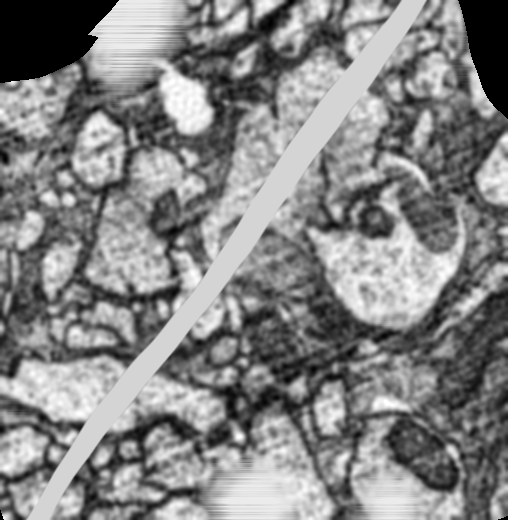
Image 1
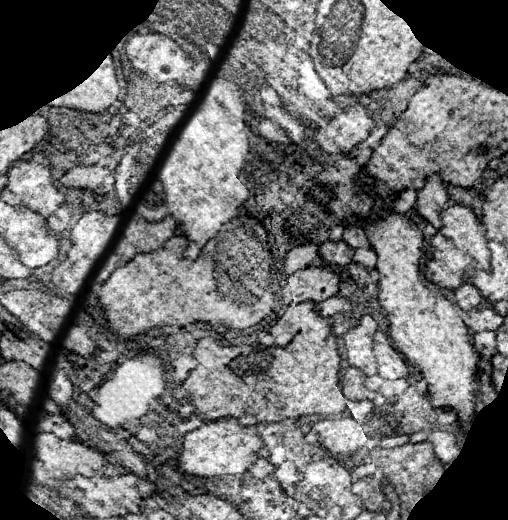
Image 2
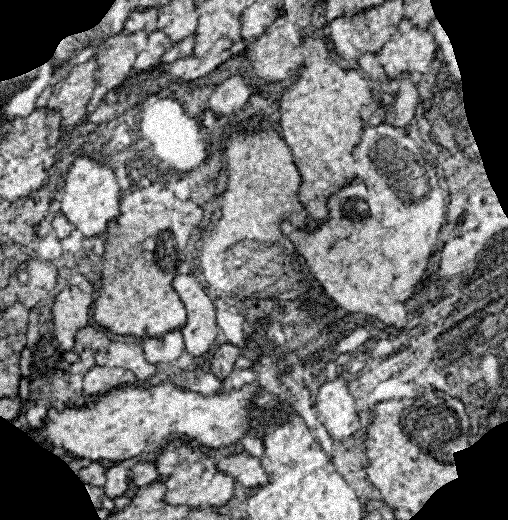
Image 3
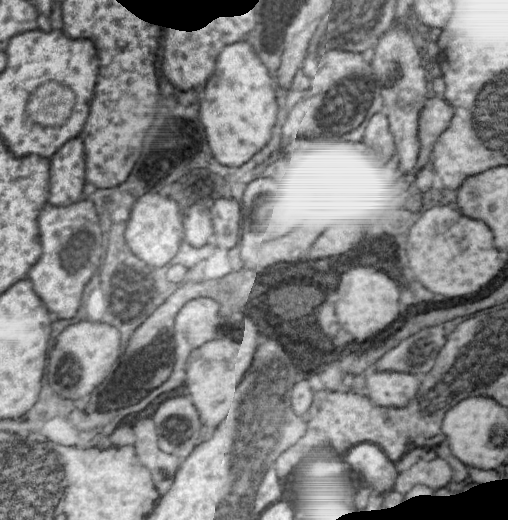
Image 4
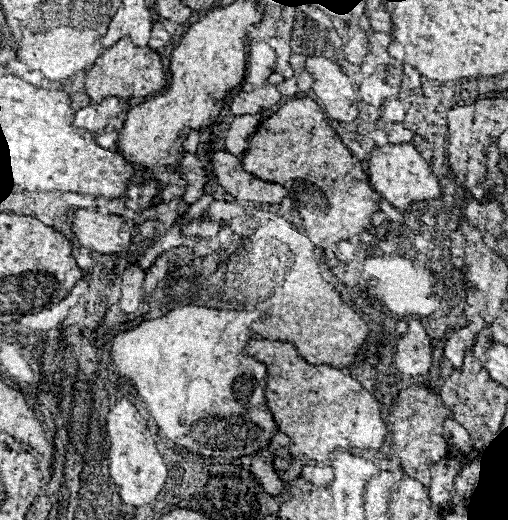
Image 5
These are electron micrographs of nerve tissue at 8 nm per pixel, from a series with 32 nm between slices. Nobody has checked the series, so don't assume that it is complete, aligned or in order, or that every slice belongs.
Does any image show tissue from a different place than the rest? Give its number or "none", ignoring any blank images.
4

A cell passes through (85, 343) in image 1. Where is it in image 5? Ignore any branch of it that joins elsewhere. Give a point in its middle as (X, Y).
(260, 60)

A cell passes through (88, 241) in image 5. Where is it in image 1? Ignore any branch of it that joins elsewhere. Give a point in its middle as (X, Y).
(329, 406)

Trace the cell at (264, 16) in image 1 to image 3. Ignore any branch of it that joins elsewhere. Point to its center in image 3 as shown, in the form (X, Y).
(268, 8)

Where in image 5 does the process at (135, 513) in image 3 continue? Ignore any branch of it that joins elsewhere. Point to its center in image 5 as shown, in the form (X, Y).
(132, 19)

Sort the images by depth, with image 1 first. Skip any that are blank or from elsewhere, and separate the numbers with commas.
1, 2, 3, 5

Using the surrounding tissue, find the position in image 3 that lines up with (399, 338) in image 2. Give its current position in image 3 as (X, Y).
(122, 394)

